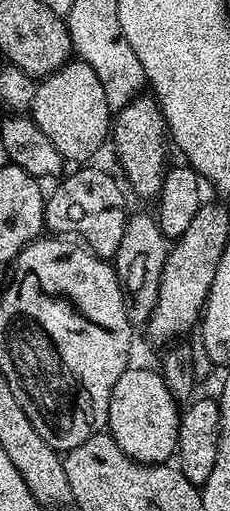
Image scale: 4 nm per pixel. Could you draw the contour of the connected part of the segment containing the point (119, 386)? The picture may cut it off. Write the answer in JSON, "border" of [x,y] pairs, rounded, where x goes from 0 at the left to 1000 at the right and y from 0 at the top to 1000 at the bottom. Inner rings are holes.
{"border":[[[561,716],[496,748],[465,843],[570,900],[604,908],[722,908],[765,892],[787,804],[683,722],[674,728],[661,720]]]}

